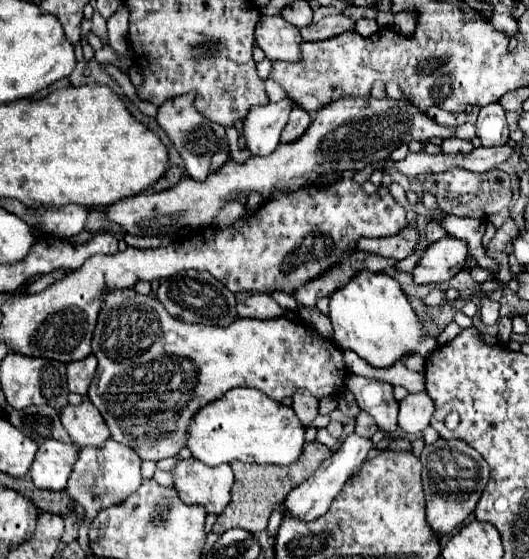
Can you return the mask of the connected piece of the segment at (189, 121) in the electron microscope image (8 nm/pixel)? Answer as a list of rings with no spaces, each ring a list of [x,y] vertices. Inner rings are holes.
[[[182,95],[182,97],[170,99],[170,101],[166,101],[160,107],[156,119],[158,119],[160,127],[172,139],[172,143],[174,143],[176,151],[180,153],[180,157],[184,159],[186,173],[192,179],[196,179],[196,181],[204,181],[208,175],[212,175],[212,171],[218,171],[230,159],[230,147],[228,147],[228,141],[226,141],[224,127],[220,127],[218,123],[212,123],[212,121],[204,119],[194,109],[192,101],[194,101],[192,95]]]

